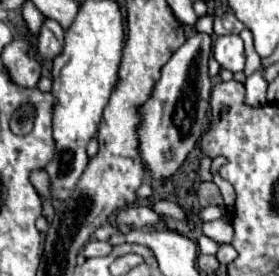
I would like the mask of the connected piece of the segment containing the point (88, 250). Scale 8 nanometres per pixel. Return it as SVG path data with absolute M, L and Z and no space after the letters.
M90 241L86 247L84 247L84 257L102 257L102 255L108 255L112 251L112 245L110 243L102 243L102 241Z

